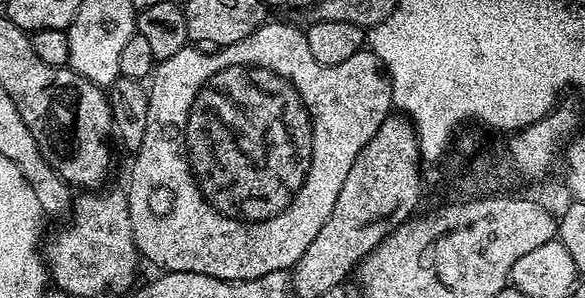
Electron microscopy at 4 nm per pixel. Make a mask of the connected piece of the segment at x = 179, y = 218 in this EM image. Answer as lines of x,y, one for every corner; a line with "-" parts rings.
273,22
263,24
261,28
248,34
248,38
227,48
182,48
180,54
172,54
172,58
161,61
155,67
149,85
148,130
144,130
144,142
140,142
140,150
133,153
130,188
125,189
138,255
143,261
151,260
163,273
208,274
221,280
251,280
264,274
293,269
300,254
304,254
304,250
312,246
312,238
320,234
320,226
328,222
332,206
336,206
336,198
340,198
344,178
348,178
348,170
352,170
352,162
356,162
360,150
364,150
364,146
372,142
372,134
376,134
386,117
391,115
394,99
390,77
386,75
386,69
374,52
363,50
352,54
352,58
336,66
323,66
316,62
316,58
312,58
312,50
308,50
308,38
301,27
298,29
290,24

